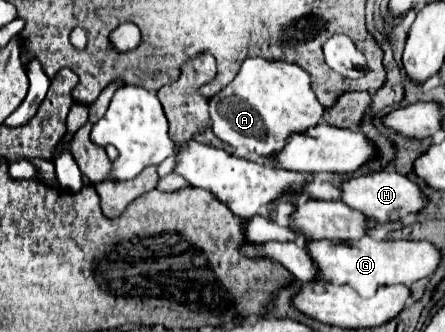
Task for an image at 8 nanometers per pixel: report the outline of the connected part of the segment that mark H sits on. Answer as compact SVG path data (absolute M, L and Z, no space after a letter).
M388 170L368 172L362 176L352 176L348 180L342 180L340 200L352 206L354 210L362 212L366 218L374 218L376 222L394 222L396 218L416 214L426 206L426 200L414 182L410 182L406 176L398 172L388 172Z

